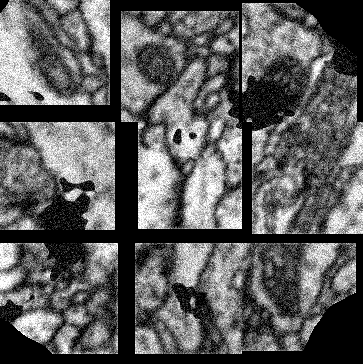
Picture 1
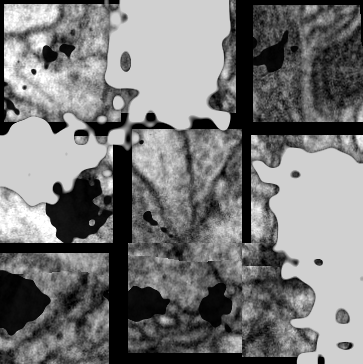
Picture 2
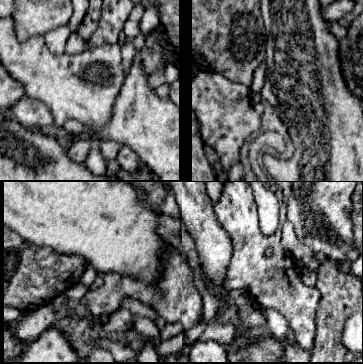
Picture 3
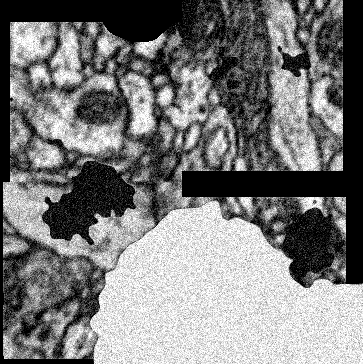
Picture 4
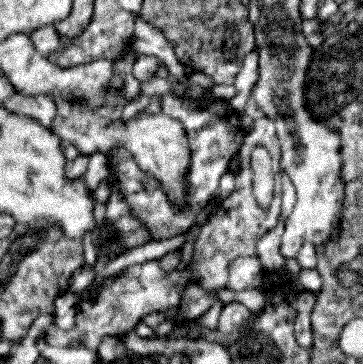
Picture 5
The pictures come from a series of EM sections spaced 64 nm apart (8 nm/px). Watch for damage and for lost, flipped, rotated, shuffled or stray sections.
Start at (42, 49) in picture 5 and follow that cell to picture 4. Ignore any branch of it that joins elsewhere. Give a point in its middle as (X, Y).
(40, 76)

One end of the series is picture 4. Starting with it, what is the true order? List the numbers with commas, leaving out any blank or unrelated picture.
4, 1, 3, 2, 5

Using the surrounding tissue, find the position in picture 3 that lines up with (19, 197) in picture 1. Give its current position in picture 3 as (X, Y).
(56, 288)

